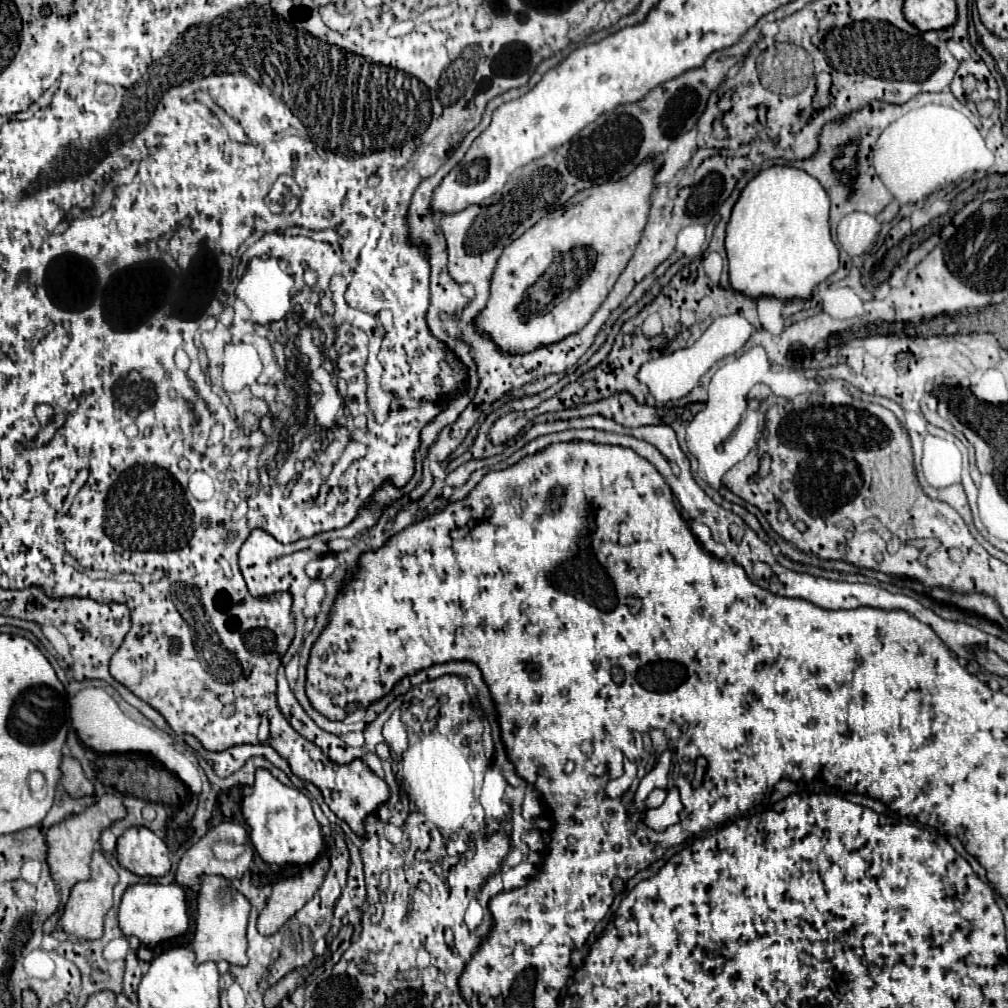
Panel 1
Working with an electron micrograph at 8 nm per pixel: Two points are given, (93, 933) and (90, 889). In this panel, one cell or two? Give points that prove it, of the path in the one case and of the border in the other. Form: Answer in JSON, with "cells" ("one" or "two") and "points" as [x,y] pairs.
{"cells":"one","points":[[94,911]]}

